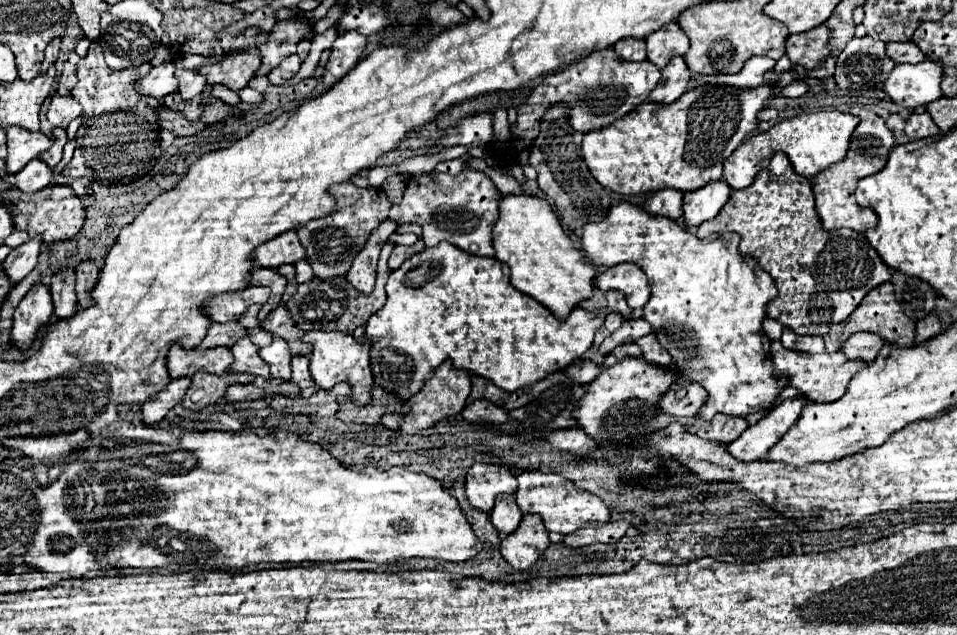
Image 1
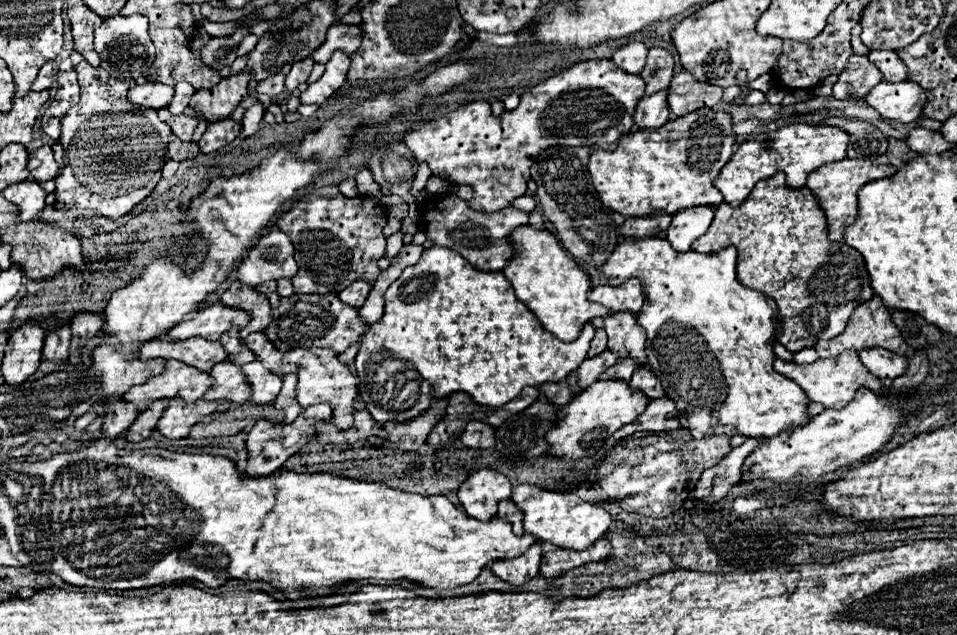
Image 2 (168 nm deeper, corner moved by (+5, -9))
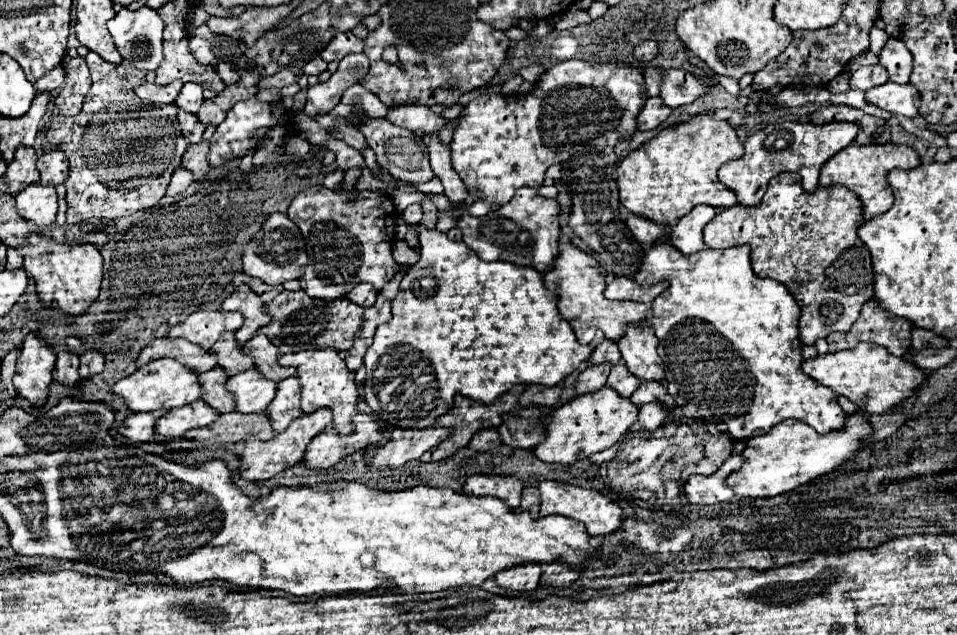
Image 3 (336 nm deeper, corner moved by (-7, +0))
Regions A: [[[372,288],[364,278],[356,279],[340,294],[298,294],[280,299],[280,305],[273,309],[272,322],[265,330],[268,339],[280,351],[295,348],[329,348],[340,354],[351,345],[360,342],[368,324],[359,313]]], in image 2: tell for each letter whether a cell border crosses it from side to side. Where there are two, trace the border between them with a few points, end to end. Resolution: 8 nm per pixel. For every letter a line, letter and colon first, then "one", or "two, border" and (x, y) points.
A: two, border (338, 294), (337, 296), (344, 302), (358, 308)

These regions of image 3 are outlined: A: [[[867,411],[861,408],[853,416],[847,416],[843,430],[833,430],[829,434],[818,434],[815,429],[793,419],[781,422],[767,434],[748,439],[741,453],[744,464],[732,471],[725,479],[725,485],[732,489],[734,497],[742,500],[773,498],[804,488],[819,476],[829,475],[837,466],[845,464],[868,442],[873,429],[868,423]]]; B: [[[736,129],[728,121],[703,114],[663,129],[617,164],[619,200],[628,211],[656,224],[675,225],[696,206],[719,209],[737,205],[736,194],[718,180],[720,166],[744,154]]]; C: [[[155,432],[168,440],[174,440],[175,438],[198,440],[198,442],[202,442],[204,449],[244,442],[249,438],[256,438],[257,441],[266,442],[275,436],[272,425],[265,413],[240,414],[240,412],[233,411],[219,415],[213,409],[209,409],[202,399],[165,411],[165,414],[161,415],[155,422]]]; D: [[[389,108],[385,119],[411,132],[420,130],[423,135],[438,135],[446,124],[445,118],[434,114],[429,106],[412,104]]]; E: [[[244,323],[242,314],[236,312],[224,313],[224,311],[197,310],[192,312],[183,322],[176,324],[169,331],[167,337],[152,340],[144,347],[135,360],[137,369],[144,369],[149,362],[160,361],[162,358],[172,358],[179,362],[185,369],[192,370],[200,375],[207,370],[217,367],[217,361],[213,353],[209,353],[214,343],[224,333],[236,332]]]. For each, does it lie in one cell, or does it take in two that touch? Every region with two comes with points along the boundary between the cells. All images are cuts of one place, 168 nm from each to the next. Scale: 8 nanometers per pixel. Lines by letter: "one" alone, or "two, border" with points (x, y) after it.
A: one
B: one
C: two, border (219, 415), (206, 425), (190, 428), (183, 437)
D: one
E: two, border (167, 337), (183, 337), (209, 350)

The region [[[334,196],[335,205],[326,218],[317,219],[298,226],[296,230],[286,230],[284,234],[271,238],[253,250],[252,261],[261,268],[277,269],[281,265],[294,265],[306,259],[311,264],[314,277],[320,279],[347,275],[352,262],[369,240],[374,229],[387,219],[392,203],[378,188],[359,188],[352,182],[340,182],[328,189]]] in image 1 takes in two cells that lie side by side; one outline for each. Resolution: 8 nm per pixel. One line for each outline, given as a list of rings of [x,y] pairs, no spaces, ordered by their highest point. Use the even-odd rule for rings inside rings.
[[[340,182],[328,189],[334,196],[335,205],[326,218],[298,226],[297,236],[305,250],[305,259],[311,264],[314,277],[320,279],[347,275],[352,262],[369,240],[374,229],[387,219],[392,203],[378,188],[359,188],[352,182]]]
[[[286,230],[284,234],[271,238],[253,250],[252,261],[261,268],[277,269],[281,265],[294,265],[305,259],[305,250],[296,230]]]

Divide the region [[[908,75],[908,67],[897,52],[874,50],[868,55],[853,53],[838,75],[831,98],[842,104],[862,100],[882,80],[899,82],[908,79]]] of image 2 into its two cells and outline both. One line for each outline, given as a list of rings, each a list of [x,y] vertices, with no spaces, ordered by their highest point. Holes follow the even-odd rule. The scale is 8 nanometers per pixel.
[[[891,50],[869,51],[868,59],[882,72],[885,81],[899,82],[908,79],[908,67],[897,52]]]
[[[853,53],[838,75],[832,88],[834,100],[846,104],[850,100],[862,100],[884,77],[878,67],[869,61],[868,55]]]

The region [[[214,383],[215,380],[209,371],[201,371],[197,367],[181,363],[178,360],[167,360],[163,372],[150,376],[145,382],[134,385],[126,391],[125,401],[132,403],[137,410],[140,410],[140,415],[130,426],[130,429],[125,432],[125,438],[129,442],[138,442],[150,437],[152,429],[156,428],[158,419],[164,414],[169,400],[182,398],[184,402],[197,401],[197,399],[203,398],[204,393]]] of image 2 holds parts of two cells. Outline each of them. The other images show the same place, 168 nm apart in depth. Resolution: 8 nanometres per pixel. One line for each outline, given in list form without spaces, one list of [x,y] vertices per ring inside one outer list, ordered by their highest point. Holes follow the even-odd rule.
[[[167,360],[163,372],[130,387],[124,399],[141,412],[158,399],[182,398],[184,402],[197,401],[203,398],[214,383],[209,371],[201,371],[178,360]]]
[[[158,399],[152,402],[145,411],[141,411],[139,417],[130,426],[130,429],[125,432],[125,438],[129,442],[143,441],[146,437],[150,437],[152,429],[156,428],[158,419],[164,414],[169,400]]]

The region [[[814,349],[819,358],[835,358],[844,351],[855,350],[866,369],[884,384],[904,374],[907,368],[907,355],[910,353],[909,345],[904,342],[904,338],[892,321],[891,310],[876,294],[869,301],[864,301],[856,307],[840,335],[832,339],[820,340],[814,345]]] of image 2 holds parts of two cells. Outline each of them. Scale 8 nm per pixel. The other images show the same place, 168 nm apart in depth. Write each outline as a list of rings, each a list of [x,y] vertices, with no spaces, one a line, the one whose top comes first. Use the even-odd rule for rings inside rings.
[[[876,294],[869,301],[864,301],[859,307],[856,307],[846,324],[846,328],[840,335],[836,335],[832,339],[820,340],[814,345],[819,358],[835,358],[844,351],[859,351],[871,347],[882,347],[902,356],[907,356],[910,353],[909,345],[904,342],[904,338],[902,338],[900,331],[892,321],[891,310],[886,307],[882,298]]]
[[[871,347],[857,352],[866,369],[884,384],[892,382],[906,371],[907,356],[893,353],[882,347]]]

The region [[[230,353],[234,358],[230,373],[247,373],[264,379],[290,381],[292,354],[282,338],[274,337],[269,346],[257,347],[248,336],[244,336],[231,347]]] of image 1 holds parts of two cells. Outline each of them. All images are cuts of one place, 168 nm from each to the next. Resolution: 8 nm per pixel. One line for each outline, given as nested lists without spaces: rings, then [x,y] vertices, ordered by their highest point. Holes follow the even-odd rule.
[[[248,336],[239,339],[230,349],[234,359],[229,372],[247,373],[256,377],[270,379],[269,366],[259,357],[258,351],[259,347],[255,346]]]
[[[274,337],[269,346],[259,347],[259,357],[265,361],[270,369],[270,379],[290,381],[292,375],[291,359],[287,342],[282,338]]]

